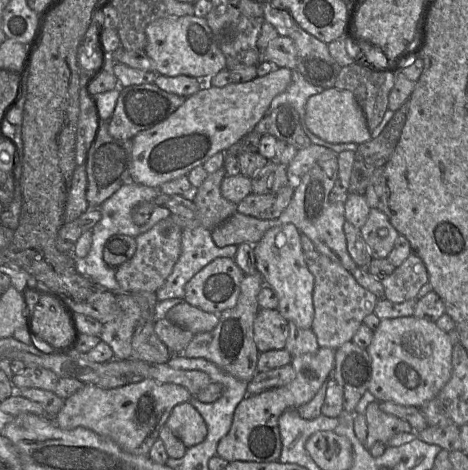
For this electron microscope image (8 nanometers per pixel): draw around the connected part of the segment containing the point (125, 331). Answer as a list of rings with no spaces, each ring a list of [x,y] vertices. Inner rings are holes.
[[[131,294],[116,295],[121,313],[117,319],[103,324],[100,339],[107,343],[119,360],[131,358],[132,336],[140,320],[141,310]]]

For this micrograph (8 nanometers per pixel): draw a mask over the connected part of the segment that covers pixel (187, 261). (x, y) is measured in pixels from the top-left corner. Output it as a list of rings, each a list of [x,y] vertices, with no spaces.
[[[198,227],[182,230],[181,254],[170,275],[156,291],[158,301],[185,296],[185,285],[207,264],[216,258],[234,258],[237,245],[218,247],[211,231]]]

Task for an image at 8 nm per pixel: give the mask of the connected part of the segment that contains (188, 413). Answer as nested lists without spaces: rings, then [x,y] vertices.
[[[189,402],[175,405],[165,425],[186,448],[201,443],[207,435],[204,419]]]

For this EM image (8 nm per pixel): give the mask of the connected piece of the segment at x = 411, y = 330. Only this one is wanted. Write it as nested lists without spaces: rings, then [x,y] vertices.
[[[414,315],[381,319],[366,349],[371,357],[368,391],[378,402],[420,408],[432,400],[450,380],[452,349],[448,333],[435,322]]]

